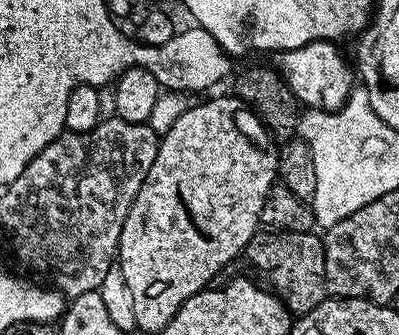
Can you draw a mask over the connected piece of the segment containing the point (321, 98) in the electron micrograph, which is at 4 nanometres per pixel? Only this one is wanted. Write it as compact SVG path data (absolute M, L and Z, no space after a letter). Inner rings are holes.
M322 39L309 45L301 45L301 49L289 49L278 52L274 56L273 66L279 76L286 81L289 89L299 98L300 104L307 109L321 111L337 111L343 107L351 95L353 84L353 67L338 51L334 42ZM348 63L348 64L347 64Z

